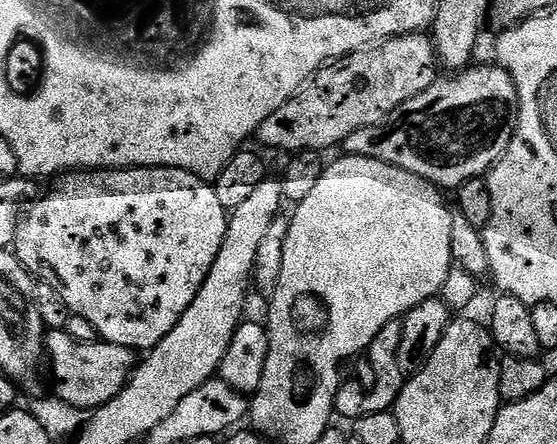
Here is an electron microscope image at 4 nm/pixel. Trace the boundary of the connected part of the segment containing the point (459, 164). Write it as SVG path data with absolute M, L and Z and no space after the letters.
M469 66L455 78L448 78L452 80L437 79L422 94L410 98L401 108L397 108L384 123L354 130L354 134L344 140L343 151L350 156L374 158L378 162L398 166L410 174L430 181L441 190L459 190L466 181L491 172L492 167L504 157L505 150L512 144L512 138L516 134L516 115L520 109L520 99L516 83L505 68L476 67Z

